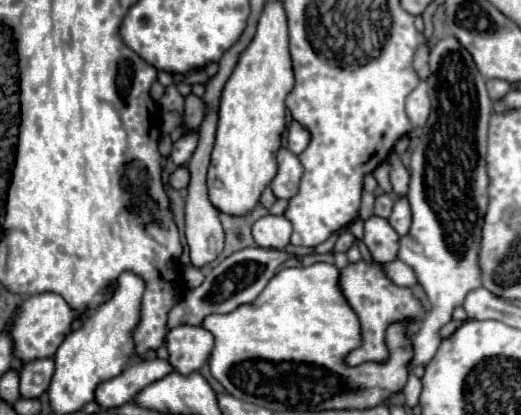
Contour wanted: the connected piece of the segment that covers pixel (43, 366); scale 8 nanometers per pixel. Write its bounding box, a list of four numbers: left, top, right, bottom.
[21,360,53,398]

